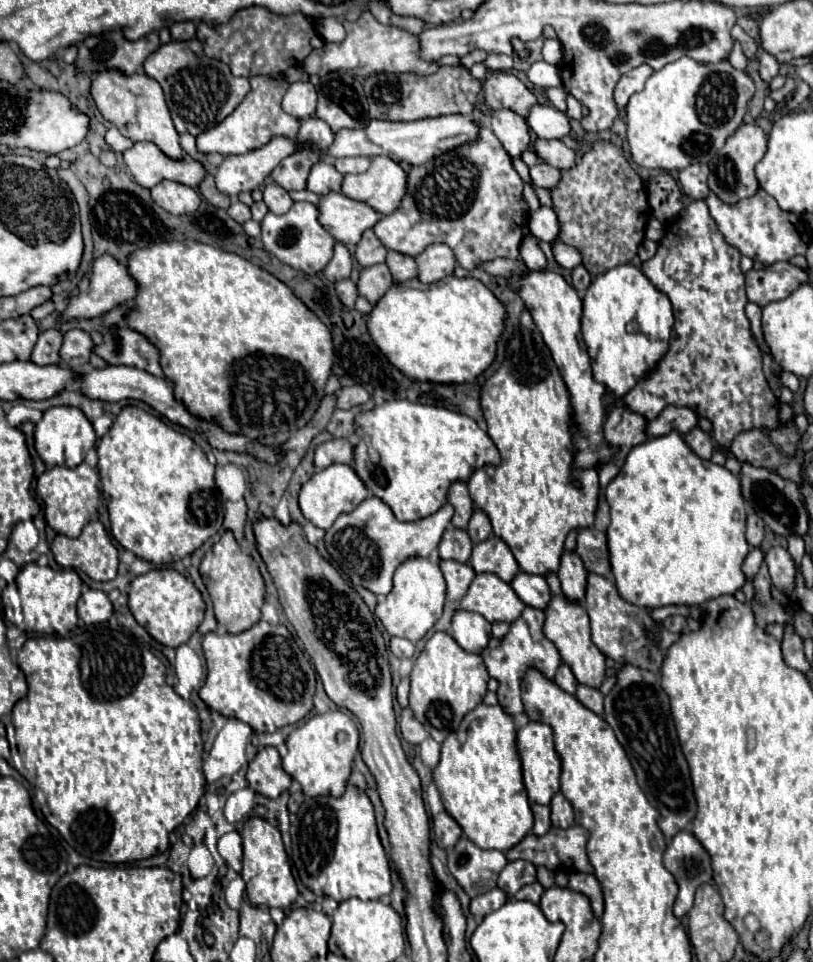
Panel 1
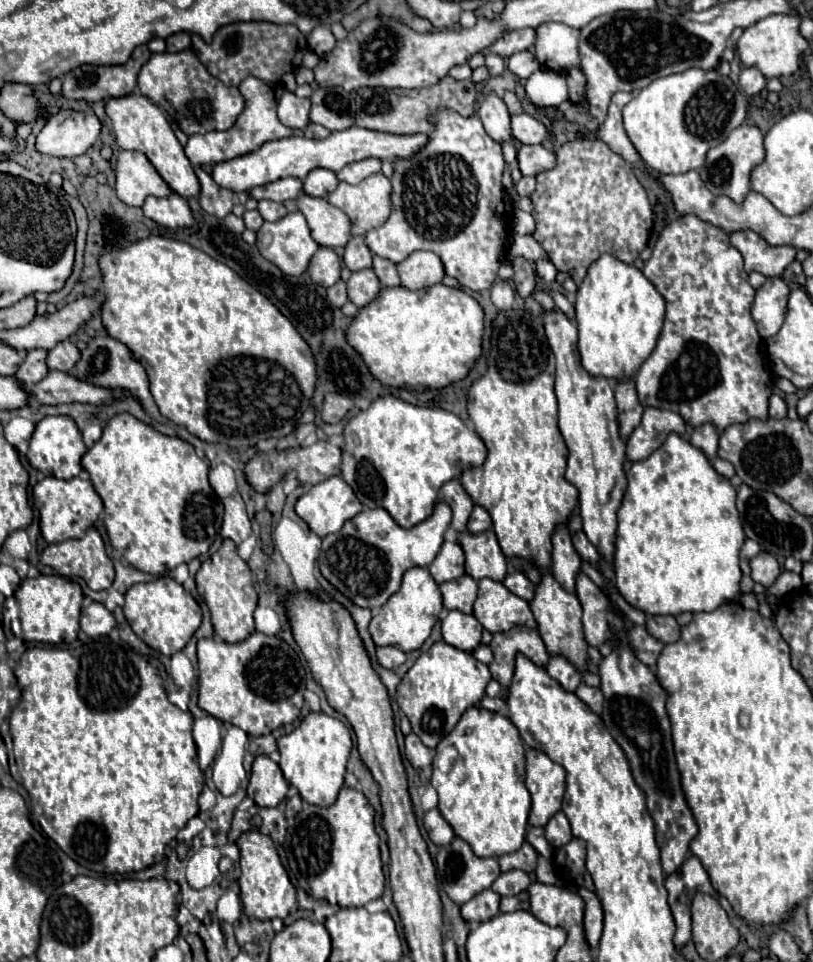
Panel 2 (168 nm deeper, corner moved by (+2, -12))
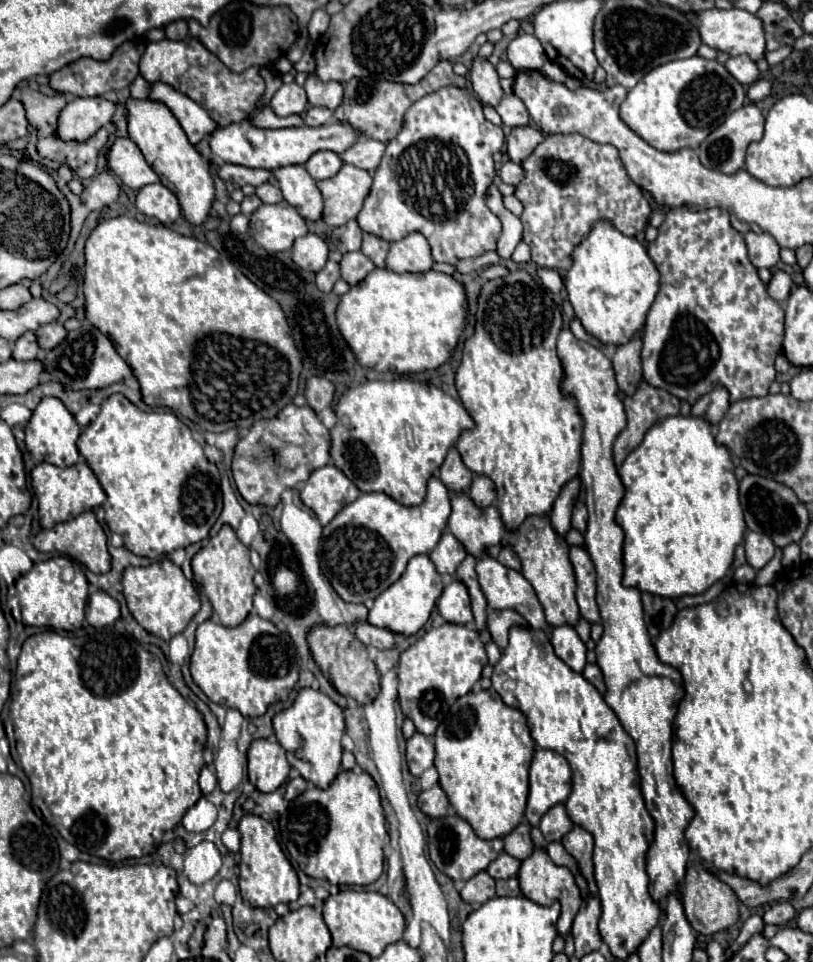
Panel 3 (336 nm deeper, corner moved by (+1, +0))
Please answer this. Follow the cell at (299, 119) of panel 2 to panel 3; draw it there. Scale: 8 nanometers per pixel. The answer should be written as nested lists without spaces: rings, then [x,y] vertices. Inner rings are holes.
[[[296,82],[290,84],[282,84],[280,90],[272,96],[270,100],[270,108],[278,114],[278,116],[290,116],[290,114],[304,114],[308,106],[306,100],[306,92],[302,86],[298,86]]]

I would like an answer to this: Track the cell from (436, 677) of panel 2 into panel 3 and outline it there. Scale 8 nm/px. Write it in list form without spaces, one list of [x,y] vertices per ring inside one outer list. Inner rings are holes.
[[[444,622],[442,626],[430,628],[420,640],[408,646],[398,660],[398,702],[404,716],[414,722],[420,734],[428,738],[434,736],[452,702],[472,690],[486,664],[484,644],[472,626]]]

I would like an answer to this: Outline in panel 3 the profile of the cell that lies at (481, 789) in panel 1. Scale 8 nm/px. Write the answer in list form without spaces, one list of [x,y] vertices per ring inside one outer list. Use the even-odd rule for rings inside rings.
[[[472,690],[452,704],[448,718],[436,730],[434,744],[440,786],[448,794],[448,800],[456,814],[464,818],[484,840],[510,834],[524,816],[528,798],[528,768],[536,750],[536,742],[530,736],[526,716],[518,708],[504,704],[494,690]]]

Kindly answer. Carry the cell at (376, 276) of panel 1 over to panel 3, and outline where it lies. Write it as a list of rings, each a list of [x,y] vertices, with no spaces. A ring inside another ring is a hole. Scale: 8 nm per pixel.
[[[346,252],[340,260],[340,270],[342,270],[342,278],[350,286],[354,286],[356,282],[362,282],[374,270],[374,264],[362,252]]]

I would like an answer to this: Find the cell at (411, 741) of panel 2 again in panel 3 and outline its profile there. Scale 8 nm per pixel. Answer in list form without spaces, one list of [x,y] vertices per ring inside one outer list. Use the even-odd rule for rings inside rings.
[[[416,732],[406,742],[406,760],[408,760],[408,768],[410,768],[412,776],[420,778],[424,770],[434,766],[434,744],[432,744],[432,740],[428,740],[426,736]]]

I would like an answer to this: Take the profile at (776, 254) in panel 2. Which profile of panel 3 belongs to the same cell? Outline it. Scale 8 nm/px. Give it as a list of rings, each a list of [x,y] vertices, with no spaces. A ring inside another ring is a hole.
[[[746,232],[744,240],[748,246],[748,258],[756,268],[772,268],[780,260],[780,246],[768,232]]]

